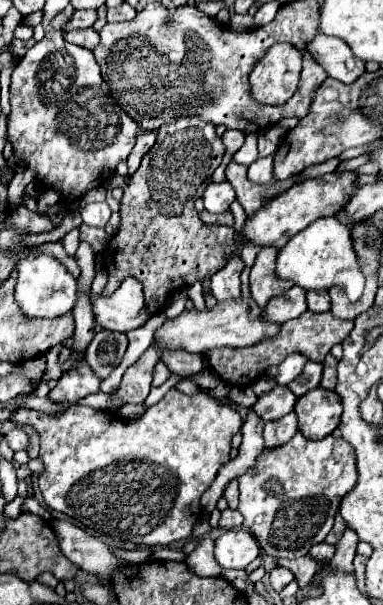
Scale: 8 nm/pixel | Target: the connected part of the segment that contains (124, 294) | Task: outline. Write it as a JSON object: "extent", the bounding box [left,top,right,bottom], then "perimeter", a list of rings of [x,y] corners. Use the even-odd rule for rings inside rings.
{"extent":[91,277,149,333],"perimeter":[[[127,277],[111,297],[91,295],[93,313],[99,323],[109,331],[127,333],[149,321],[149,311],[143,301],[143,289],[137,279]]]}

